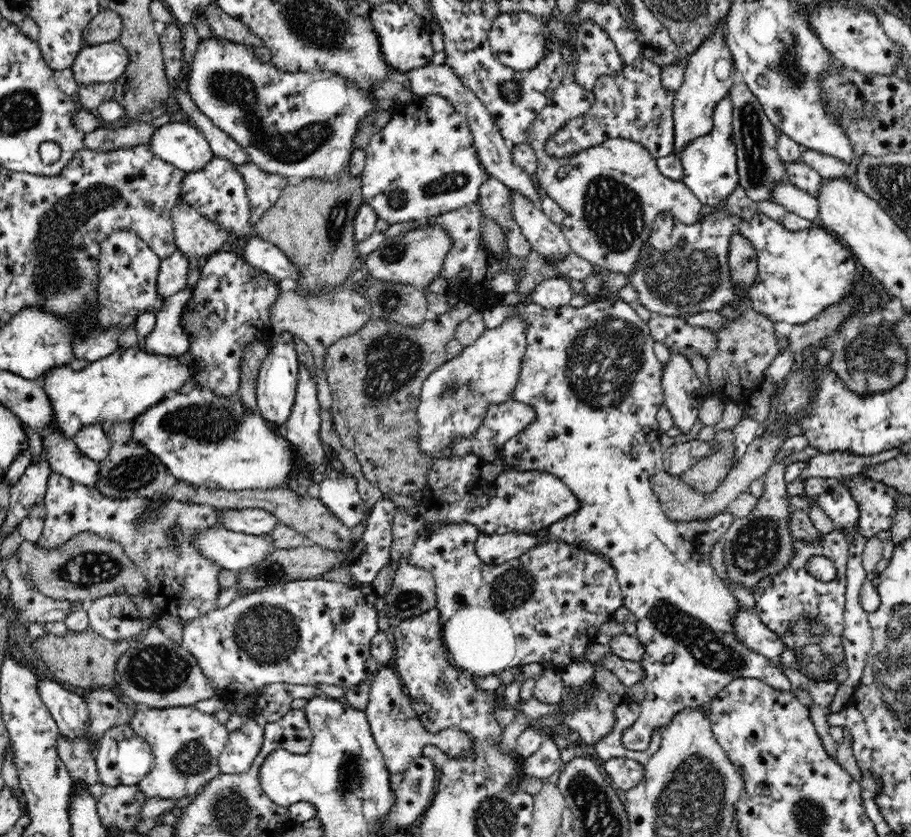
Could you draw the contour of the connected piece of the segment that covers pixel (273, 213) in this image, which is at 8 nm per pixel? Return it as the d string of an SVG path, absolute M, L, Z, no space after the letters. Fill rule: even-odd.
M347 171L340 173L334 182L304 179L297 185L286 185L280 198L264 212L254 224L253 234L276 245L299 268L297 286L303 294L320 294L334 286L347 285L355 267L361 264L354 240L354 221L363 199L361 176L350 176Z

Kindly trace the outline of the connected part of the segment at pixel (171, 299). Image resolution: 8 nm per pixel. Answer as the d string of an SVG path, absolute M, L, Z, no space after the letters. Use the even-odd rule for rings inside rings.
M182 288L168 296L157 312L154 330L140 343L144 351L160 356L185 356L190 337L185 331L183 314L191 303L193 289Z

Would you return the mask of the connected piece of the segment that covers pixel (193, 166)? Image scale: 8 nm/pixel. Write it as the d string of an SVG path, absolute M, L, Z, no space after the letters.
M163 120L148 142L154 156L184 173L198 172L215 155L206 137L194 125Z

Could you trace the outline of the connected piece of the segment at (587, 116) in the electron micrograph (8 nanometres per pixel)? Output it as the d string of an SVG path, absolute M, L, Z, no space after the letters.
M640 55L636 60L627 64L618 76L610 75L608 78L608 90L594 90L594 104L592 108L573 119L570 124L562 126L548 142L546 151L556 157L575 155L585 148L596 146L608 139L619 139L625 137L627 140L636 140L644 145L644 148L655 158L662 158L673 153L674 146L674 125L673 106L675 93L664 88L661 81L662 68L655 62L650 62L645 56Z

